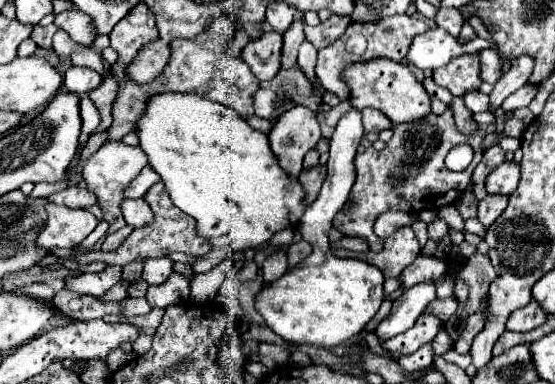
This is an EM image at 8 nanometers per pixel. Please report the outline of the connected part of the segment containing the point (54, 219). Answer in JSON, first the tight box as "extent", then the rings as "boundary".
{"extent":[37,203,99,249],"boundary":[[[49,203],[47,227],[39,235],[37,243],[45,249],[73,249],[97,227],[97,223],[99,219],[95,217],[85,221],[85,209],[69,209],[63,205]]]}

